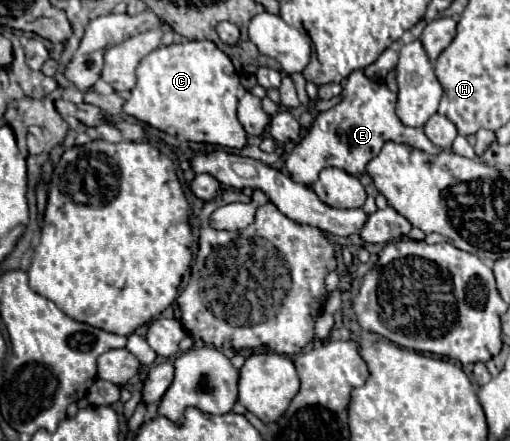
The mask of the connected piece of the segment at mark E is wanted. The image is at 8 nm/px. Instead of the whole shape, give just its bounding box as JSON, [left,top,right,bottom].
[286,70,440,184]

